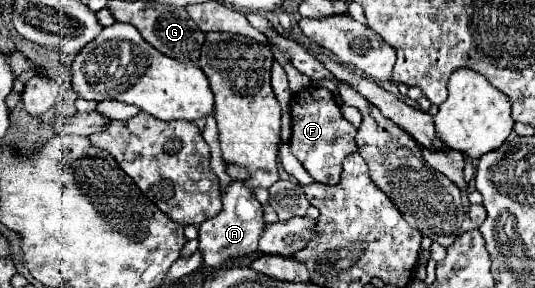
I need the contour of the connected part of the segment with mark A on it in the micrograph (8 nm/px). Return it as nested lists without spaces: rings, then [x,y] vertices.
[[[232,180],[222,196],[222,210],[216,218],[204,220],[198,226],[198,252],[202,256],[202,264],[216,268],[226,260],[236,260],[242,264],[250,264],[254,256],[258,256],[258,240],[264,228],[262,206],[254,198],[254,192],[246,188],[244,180]]]

